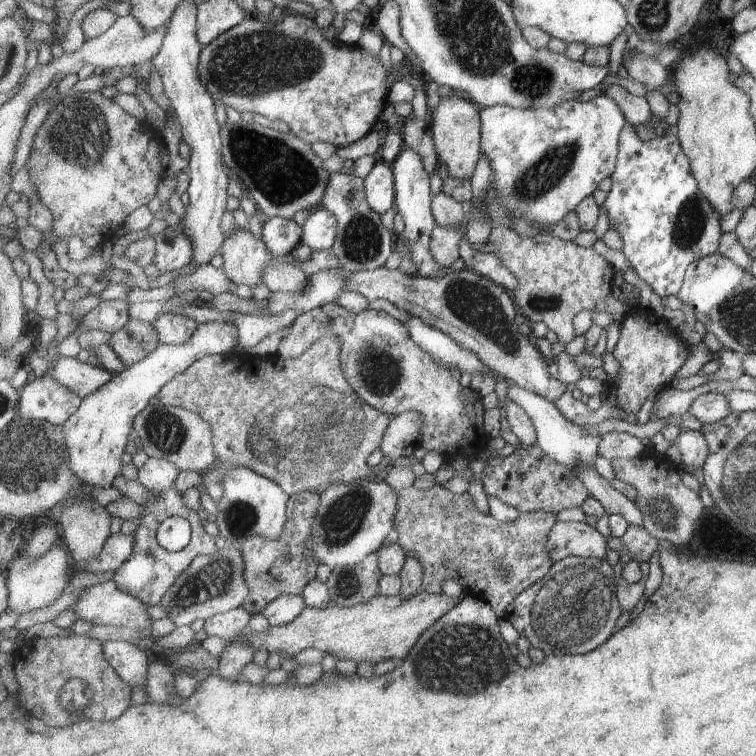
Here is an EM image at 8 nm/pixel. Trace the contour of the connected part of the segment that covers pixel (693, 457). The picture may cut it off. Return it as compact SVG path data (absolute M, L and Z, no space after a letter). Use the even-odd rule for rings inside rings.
M682 429L675 444L682 454L681 466L685 466L687 470L690 468L699 468L698 470L702 470L702 466L710 455L710 444L701 431Z

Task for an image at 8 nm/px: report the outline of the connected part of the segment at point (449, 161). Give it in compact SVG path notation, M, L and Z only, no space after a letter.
M457 96L443 97L437 110L434 110L431 123L434 143L441 163L451 176L471 179L479 159L482 157L482 110L484 106Z

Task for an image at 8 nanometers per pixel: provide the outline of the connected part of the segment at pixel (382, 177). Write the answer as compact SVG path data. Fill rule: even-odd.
M377 162L371 174L364 178L366 197L371 208L379 214L385 214L387 210L394 208L396 199L394 172L390 164Z

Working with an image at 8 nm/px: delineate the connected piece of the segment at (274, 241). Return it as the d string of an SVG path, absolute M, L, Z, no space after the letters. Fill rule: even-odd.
M275 217L264 224L263 242L275 256L291 254L302 242L304 225L296 220Z

